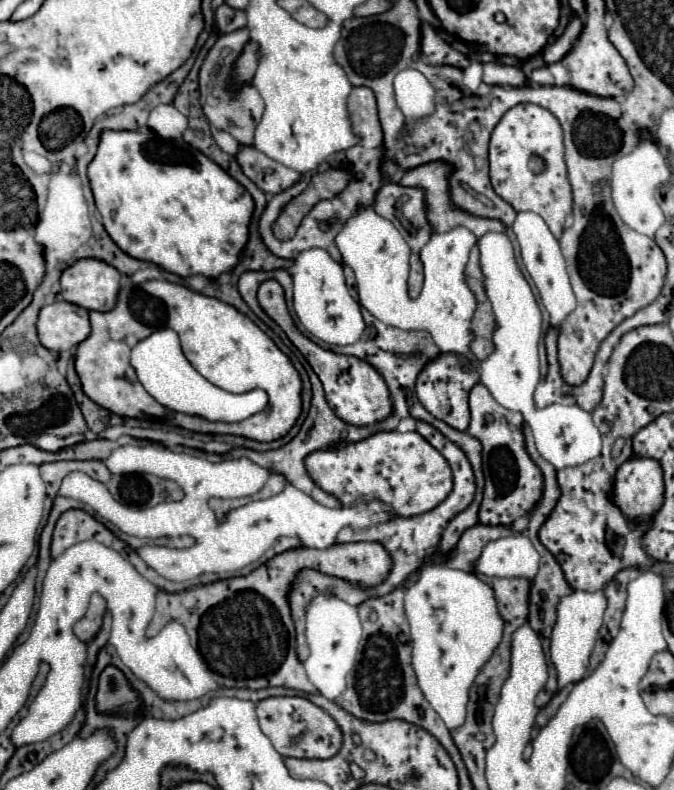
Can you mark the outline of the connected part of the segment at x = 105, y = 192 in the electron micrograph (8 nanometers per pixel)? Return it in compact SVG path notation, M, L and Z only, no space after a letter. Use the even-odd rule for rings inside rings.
M102 131L98 151L88 165L88 179L112 241L130 257L156 263L180 277L218 277L230 271L246 245L254 201L222 167L198 149L176 139L162 139L154 131Z

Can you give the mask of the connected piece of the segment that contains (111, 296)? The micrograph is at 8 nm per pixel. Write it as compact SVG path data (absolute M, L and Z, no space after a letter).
M80 259L60 275L64 301L88 311L110 311L120 289L120 273L100 259Z

